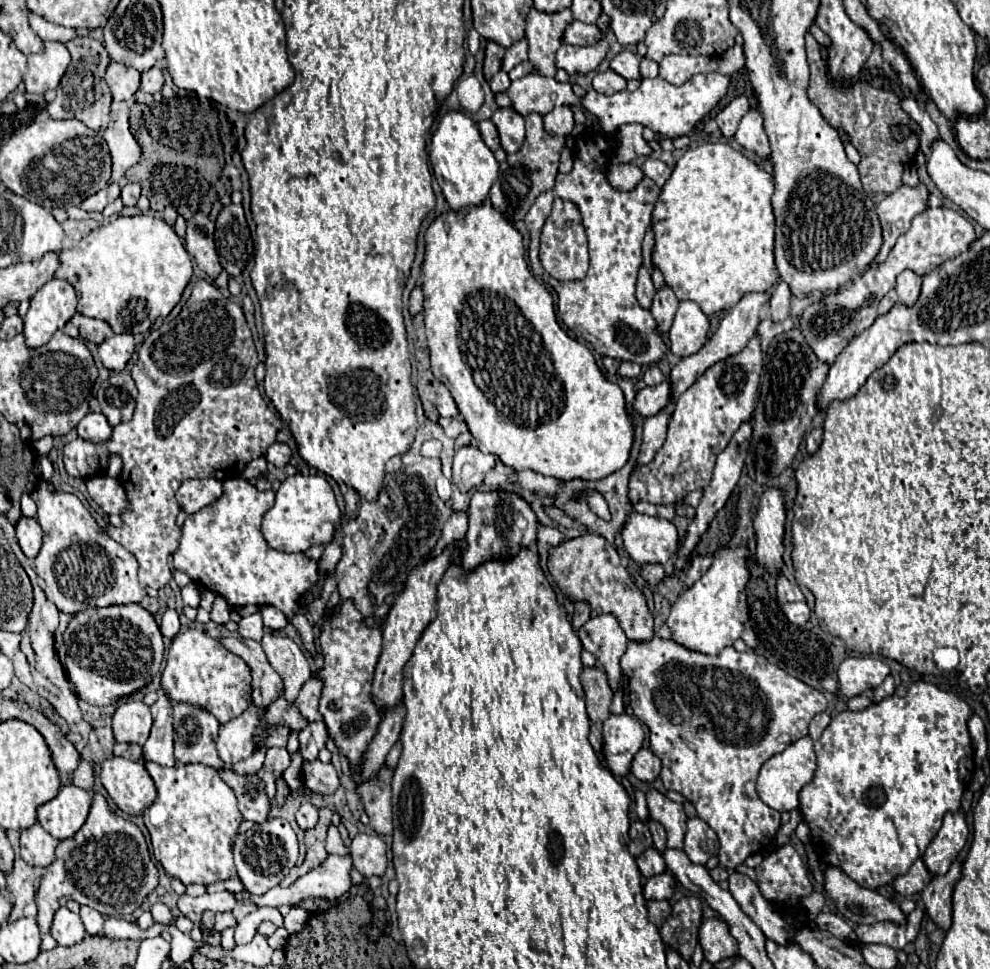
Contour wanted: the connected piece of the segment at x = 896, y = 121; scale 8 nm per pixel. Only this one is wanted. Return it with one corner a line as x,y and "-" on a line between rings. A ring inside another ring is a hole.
811,33
805,37
807,41
807,59
811,67
811,83
809,83
809,99
821,109
823,117
837,129
845,131
851,139
851,143
861,153
859,175
865,191
871,193
893,193
899,189
901,175
905,167
913,161
917,149
919,149
919,125
901,109
901,97
893,91
885,91
883,87
873,87
867,81
855,81
845,91
835,91
833,79
829,77
827,63
821,55
821,45
815,41
-
895,125
909,127
909,135
899,141
893,135

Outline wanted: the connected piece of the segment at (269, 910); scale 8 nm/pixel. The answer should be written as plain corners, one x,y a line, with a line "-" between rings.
261,907
257,915
259,915
259,921
271,921
271,923
275,923
277,927
283,925
281,913
279,913
277,909
273,909
273,907

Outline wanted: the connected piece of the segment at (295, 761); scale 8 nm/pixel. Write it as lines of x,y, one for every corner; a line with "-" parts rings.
297,753
297,755
293,755
293,759
291,759
289,769
283,773
283,779
287,781
289,789
293,789
293,791
303,787
303,779
301,779
301,767
303,767
303,759
301,759
301,755

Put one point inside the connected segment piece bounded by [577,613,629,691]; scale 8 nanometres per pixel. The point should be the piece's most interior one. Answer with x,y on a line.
602,635

